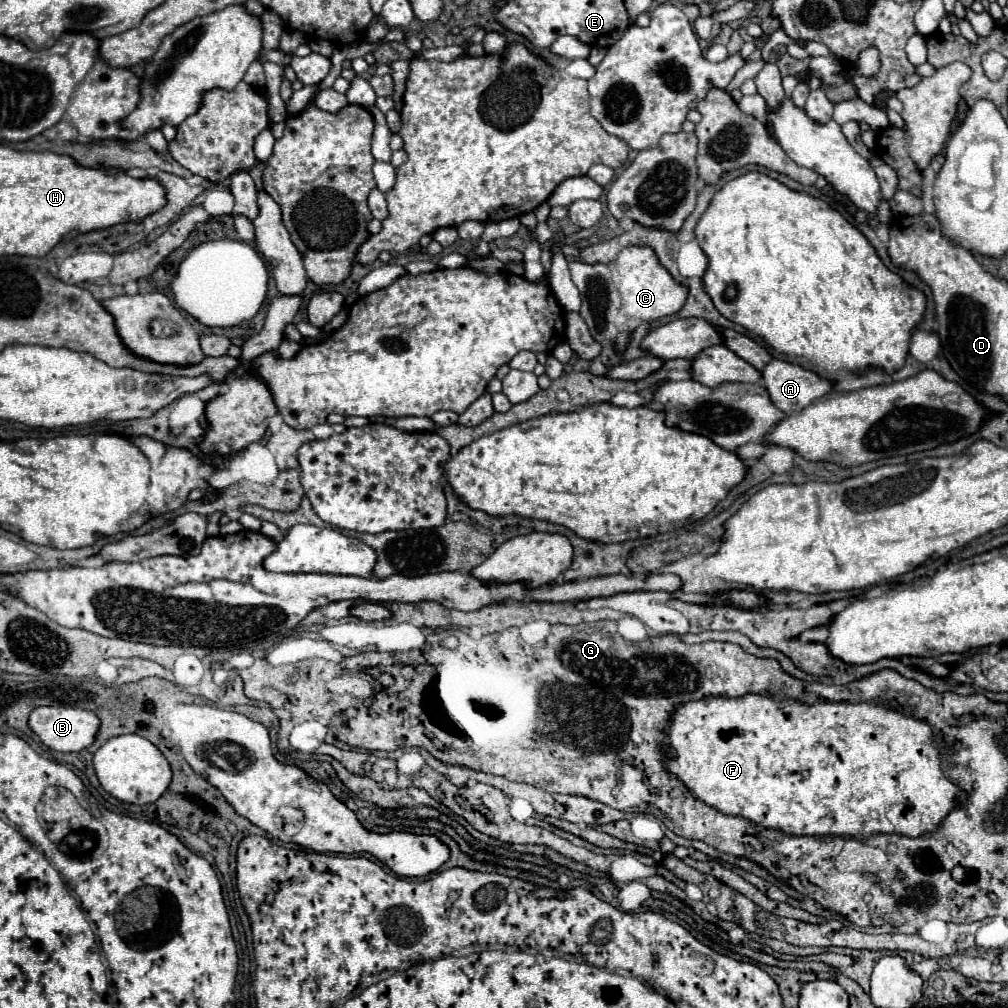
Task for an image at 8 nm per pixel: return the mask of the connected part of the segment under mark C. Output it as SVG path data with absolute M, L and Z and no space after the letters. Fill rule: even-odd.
M626 247L618 253L616 261L610 267L616 289L622 297L622 311L628 317L640 321L654 321L674 315L682 309L688 289L672 279L672 275L658 263L658 257L650 247Z

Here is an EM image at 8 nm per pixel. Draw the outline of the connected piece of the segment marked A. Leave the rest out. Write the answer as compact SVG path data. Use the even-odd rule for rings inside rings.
M772 359L766 369L762 369L762 379L770 401L782 413L798 413L810 405L812 399L826 397L832 391L830 381L780 359Z

